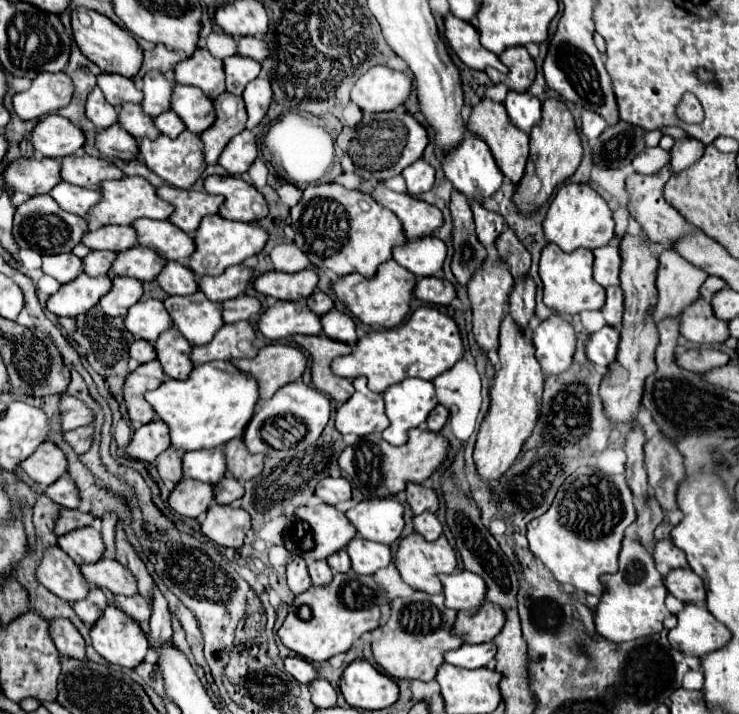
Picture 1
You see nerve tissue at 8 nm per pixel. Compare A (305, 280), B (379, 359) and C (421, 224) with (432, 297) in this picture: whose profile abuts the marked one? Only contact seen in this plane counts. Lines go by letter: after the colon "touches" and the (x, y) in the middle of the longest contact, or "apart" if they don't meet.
A: apart
B: touches (433, 305)
C: apart

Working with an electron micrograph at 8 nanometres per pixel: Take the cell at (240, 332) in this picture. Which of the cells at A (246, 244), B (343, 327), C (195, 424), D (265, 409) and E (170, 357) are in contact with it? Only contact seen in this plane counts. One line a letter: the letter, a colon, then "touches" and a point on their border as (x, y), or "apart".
A: apart
B: apart
C: touches (213, 361)
D: apart
E: touches (190, 356)

